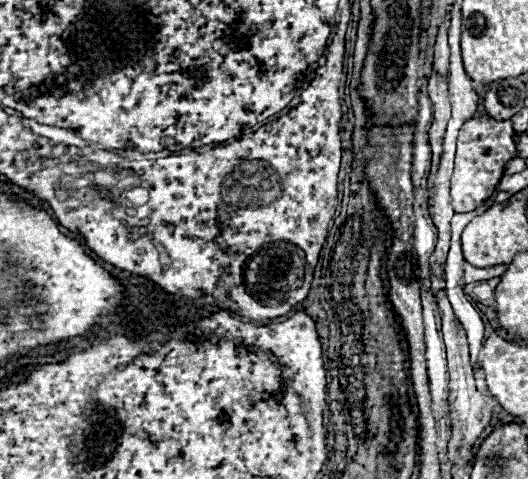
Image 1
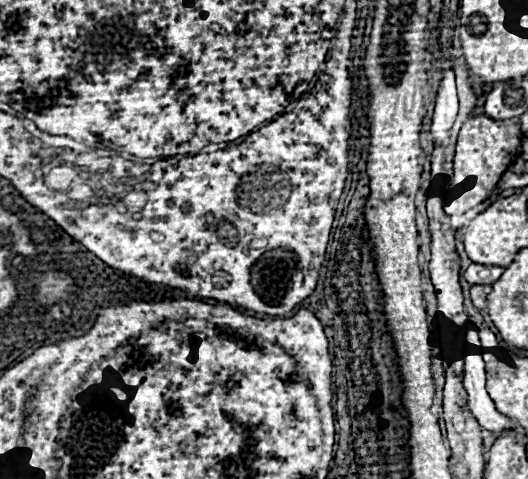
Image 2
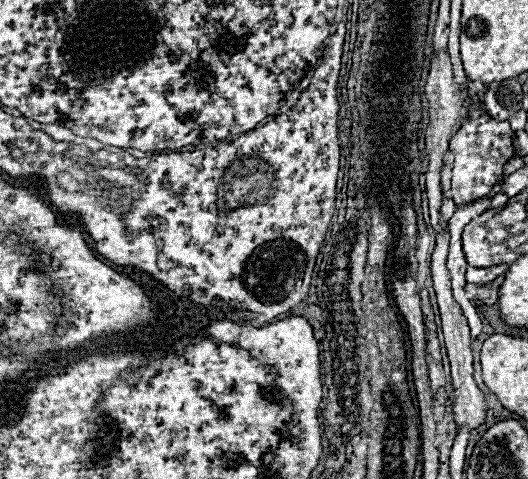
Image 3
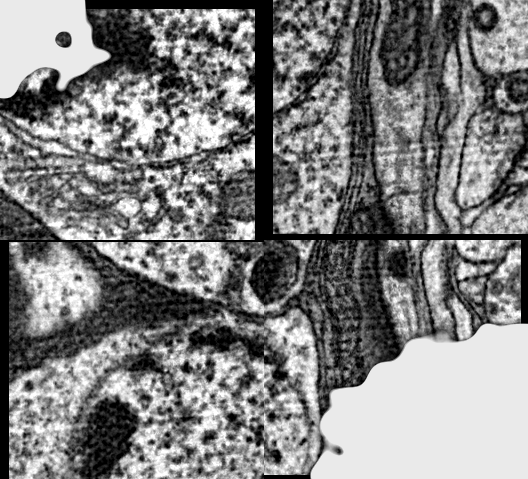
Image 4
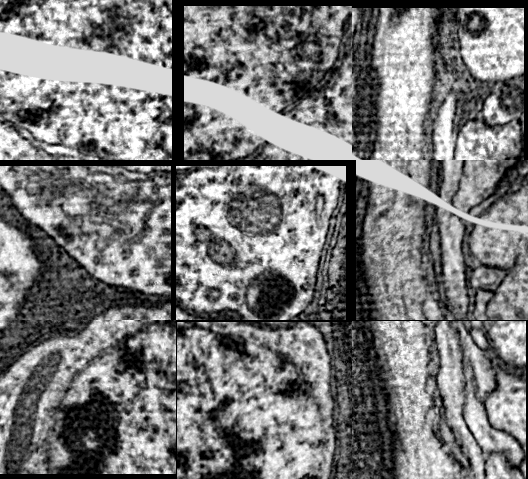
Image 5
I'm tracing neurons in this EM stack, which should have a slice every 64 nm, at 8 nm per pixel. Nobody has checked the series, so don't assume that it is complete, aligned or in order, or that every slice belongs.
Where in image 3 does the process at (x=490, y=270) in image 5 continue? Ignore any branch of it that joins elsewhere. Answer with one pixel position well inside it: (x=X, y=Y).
(x=475, y=276)

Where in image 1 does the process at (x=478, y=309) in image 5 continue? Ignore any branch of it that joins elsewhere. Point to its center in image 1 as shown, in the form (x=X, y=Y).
(x=482, y=292)

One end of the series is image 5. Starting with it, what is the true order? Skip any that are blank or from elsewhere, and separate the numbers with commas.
5, 2, 4, 1, 3

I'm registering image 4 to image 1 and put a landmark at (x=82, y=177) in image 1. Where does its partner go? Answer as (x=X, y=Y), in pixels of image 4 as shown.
(x=73, y=186)

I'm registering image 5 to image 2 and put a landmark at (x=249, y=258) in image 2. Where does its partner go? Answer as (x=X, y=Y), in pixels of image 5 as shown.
(x=240, y=274)

